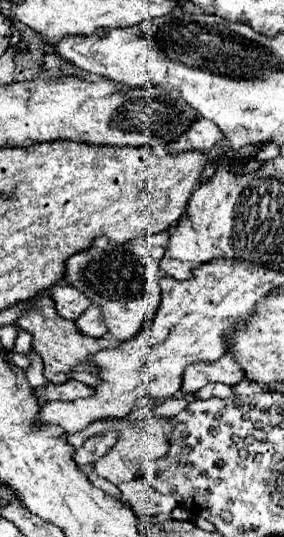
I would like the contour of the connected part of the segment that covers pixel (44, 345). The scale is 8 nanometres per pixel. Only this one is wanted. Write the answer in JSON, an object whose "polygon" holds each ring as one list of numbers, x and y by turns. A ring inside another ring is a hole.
{"polygon":[[43,292,43,294,33,298,31,306,19,318,17,326,33,334,33,350,37,350,39,356,43,358,43,364,45,364,45,372,43,374,53,384,67,382,71,378,71,372,91,372,91,374,99,372,99,368,91,362,89,356,95,354,97,350,101,350,103,346,117,346,117,344,121,344,115,338,105,340,105,338,91,338,91,336,79,334,79,330,77,330,73,320,61,318,57,314,55,304,53,304,53,300,51,300,51,296,47,292]]}

